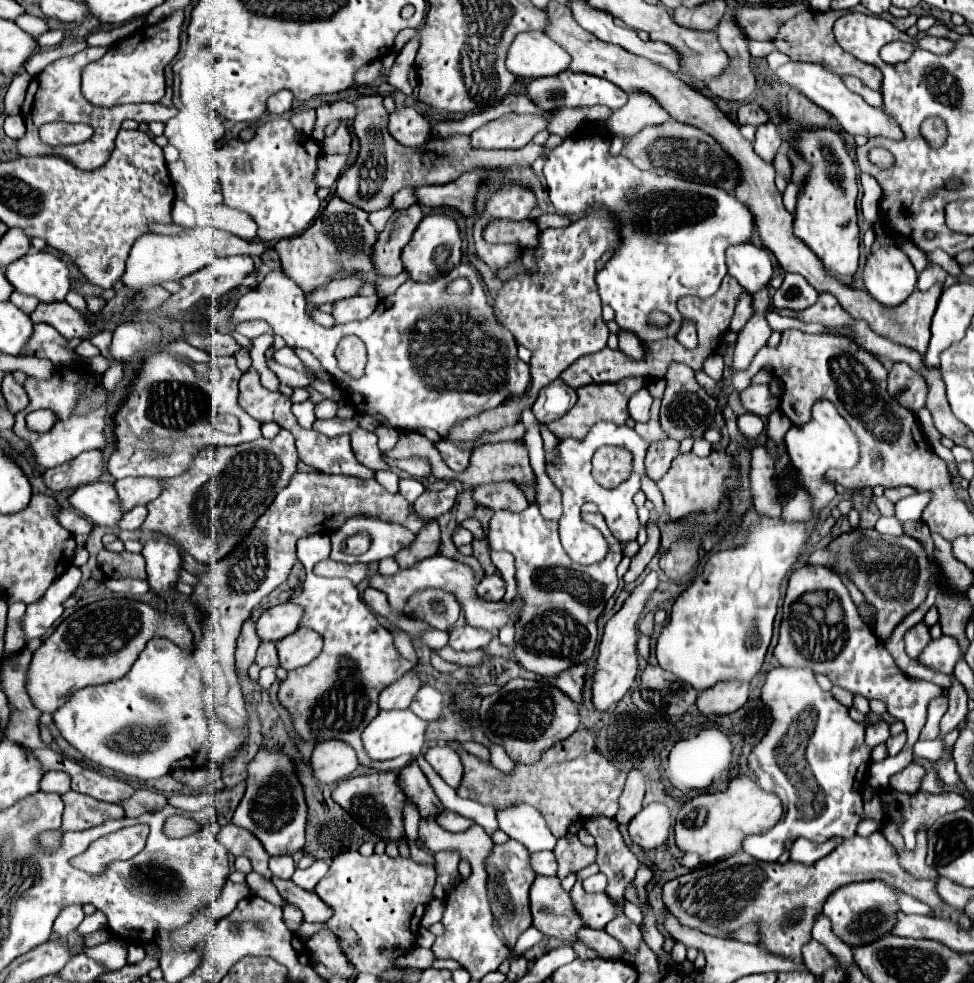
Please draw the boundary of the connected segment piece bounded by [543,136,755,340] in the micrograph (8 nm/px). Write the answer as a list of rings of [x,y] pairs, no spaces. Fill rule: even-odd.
[[[587,136],[587,138],[567,138],[565,140],[565,144],[561,144],[559,148],[555,148],[555,152],[551,152],[549,154],[549,158],[547,158],[547,164],[545,164],[545,168],[543,168],[543,176],[545,176],[545,180],[547,180],[547,190],[549,190],[549,196],[551,196],[551,202],[553,202],[553,206],[555,206],[555,210],[557,212],[561,212],[561,214],[579,214],[579,208],[587,208],[587,206],[605,206],[605,208],[611,208],[613,212],[615,212],[615,216],[619,216],[619,220],[625,220],[623,222],[623,248],[619,248],[619,252],[615,252],[613,254],[613,258],[605,264],[605,268],[603,270],[599,270],[597,272],[597,288],[599,288],[599,296],[601,296],[601,300],[603,300],[603,304],[609,304],[613,310],[615,310],[615,320],[617,320],[617,324],[621,326],[621,328],[625,328],[625,330],[633,330],[641,340],[657,340],[657,338],[669,338],[669,336],[675,336],[677,334],[677,330],[679,330],[679,326],[681,326],[681,314],[679,314],[679,310],[677,310],[677,300],[681,298],[681,296],[685,296],[685,294],[693,294],[693,296],[703,296],[703,298],[707,298],[707,296],[711,296],[711,294],[715,294],[717,292],[717,288],[719,288],[719,284],[721,284],[721,280],[723,280],[723,276],[727,274],[727,264],[725,264],[725,252],[727,252],[727,248],[729,246],[735,246],[735,244],[745,244],[745,242],[749,242],[751,240],[751,232],[755,230],[755,216],[753,216],[753,212],[751,212],[751,208],[747,206],[747,204],[743,204],[743,202],[739,202],[737,198],[735,198],[735,194],[733,192],[725,192],[725,190],[721,190],[721,188],[717,188],[717,186],[707,186],[707,184],[695,184],[695,182],[687,182],[687,180],[679,180],[679,178],[673,178],[673,176],[657,176],[657,174],[653,174],[653,172],[647,172],[647,170],[639,170],[639,168],[635,168],[627,158],[623,158],[623,156],[609,156],[607,154],[607,150],[609,150],[609,138],[601,138],[601,136]],[[653,310],[661,310],[661,312],[665,312],[669,318],[671,318],[671,322],[667,324],[667,326],[663,326],[663,328],[657,328],[657,326],[653,326],[653,324],[649,324],[649,314],[653,312]]]

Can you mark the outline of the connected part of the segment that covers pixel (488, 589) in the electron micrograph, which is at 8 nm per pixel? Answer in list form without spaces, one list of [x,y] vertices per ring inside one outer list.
[[[487,574],[487,576],[483,576],[483,580],[477,586],[477,594],[483,600],[499,602],[503,598],[503,594],[505,594],[505,580],[499,574],[491,574],[491,576]]]

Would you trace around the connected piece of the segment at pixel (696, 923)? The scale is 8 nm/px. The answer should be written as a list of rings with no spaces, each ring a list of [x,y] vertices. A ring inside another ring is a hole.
[[[873,832],[867,838],[855,834],[811,866],[793,860],[785,864],[763,864],[759,860],[751,860],[745,852],[737,852],[725,860],[705,864],[685,876],[669,880],[663,886],[663,902],[679,924],[699,928],[709,936],[729,938],[735,928],[755,920],[763,932],[763,948],[801,962],[801,946],[811,940],[811,928],[815,926],[815,918],[825,900],[841,886],[863,880],[883,880],[887,884],[895,884],[895,888],[903,888],[903,892],[923,900],[935,910],[943,906],[933,890],[935,880],[917,880],[905,872],[899,866],[897,850],[881,832]],[[795,912],[801,912],[801,916],[793,918],[791,914]]]

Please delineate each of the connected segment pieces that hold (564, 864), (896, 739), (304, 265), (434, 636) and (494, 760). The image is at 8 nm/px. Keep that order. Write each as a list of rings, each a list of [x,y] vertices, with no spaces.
[[[567,834],[567,836],[559,838],[553,852],[555,852],[557,862],[559,862],[557,876],[561,880],[569,872],[579,872],[581,868],[593,864],[595,858],[597,858],[597,848],[595,846],[589,848],[589,846],[581,844],[581,840],[577,838],[577,834]]]
[[[903,732],[903,734],[899,734],[899,736],[891,736],[885,744],[887,744],[887,752],[889,752],[889,756],[899,754],[899,752],[901,752],[901,748],[905,746],[905,732]]]
[[[331,198],[321,212],[321,216],[299,236],[291,240],[279,240],[275,250],[281,258],[281,268],[299,284],[303,292],[313,292],[319,286],[331,282],[331,276],[339,272],[357,274],[357,272],[373,272],[373,248],[377,242],[377,230],[369,224],[367,212],[339,200]]]
[[[431,630],[425,634],[423,642],[431,648],[431,650],[441,650],[447,646],[449,642],[449,632],[439,632],[439,630]]]
[[[491,744],[489,746],[489,754],[491,754],[491,764],[503,772],[511,772],[513,768],[513,760],[507,756],[505,748],[501,744]]]

